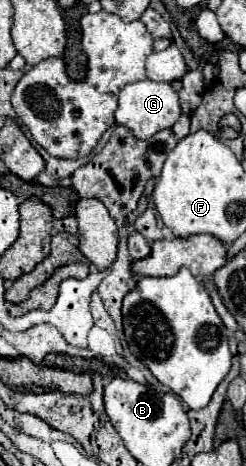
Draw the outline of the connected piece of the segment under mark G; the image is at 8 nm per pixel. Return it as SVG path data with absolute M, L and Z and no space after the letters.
M141 80L127 84L119 94L119 108L115 110L115 124L127 126L135 138L149 140L159 130L169 130L181 116L179 96L167 82Z

